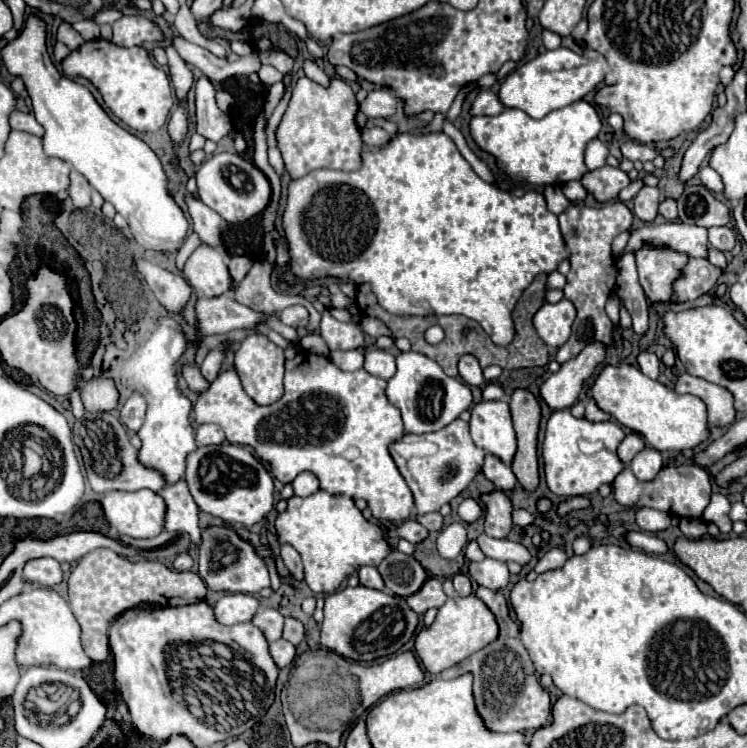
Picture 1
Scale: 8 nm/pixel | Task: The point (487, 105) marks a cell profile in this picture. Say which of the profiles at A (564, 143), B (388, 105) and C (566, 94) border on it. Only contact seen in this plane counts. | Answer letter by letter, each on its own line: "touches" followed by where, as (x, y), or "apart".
A: touches (490, 115)
B: apart
C: touches (500, 101)

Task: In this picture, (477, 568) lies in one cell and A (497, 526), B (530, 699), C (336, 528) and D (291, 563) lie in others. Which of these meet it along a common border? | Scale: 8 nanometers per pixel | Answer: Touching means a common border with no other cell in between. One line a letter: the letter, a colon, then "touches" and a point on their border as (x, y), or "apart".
A: apart
B: touches (487, 588)
C: apart
D: apart

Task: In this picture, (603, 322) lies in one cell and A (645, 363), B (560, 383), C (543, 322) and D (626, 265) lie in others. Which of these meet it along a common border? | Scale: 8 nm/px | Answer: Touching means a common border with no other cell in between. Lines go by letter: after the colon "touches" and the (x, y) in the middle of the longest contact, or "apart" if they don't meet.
A: apart
B: touches (585, 347)
C: touches (573, 319)
D: touches (616, 276)

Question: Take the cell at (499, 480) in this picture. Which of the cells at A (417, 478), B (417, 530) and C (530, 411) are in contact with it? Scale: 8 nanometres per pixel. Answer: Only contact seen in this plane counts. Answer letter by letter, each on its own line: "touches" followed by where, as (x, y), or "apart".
A: touches (483, 461)
B: apart
C: touches (513, 473)

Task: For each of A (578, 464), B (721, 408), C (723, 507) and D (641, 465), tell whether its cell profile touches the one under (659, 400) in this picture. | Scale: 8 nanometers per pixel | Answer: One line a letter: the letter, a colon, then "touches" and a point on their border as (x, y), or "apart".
A: touches (617, 421)
B: touches (696, 397)
C: apart
D: touches (654, 448)

